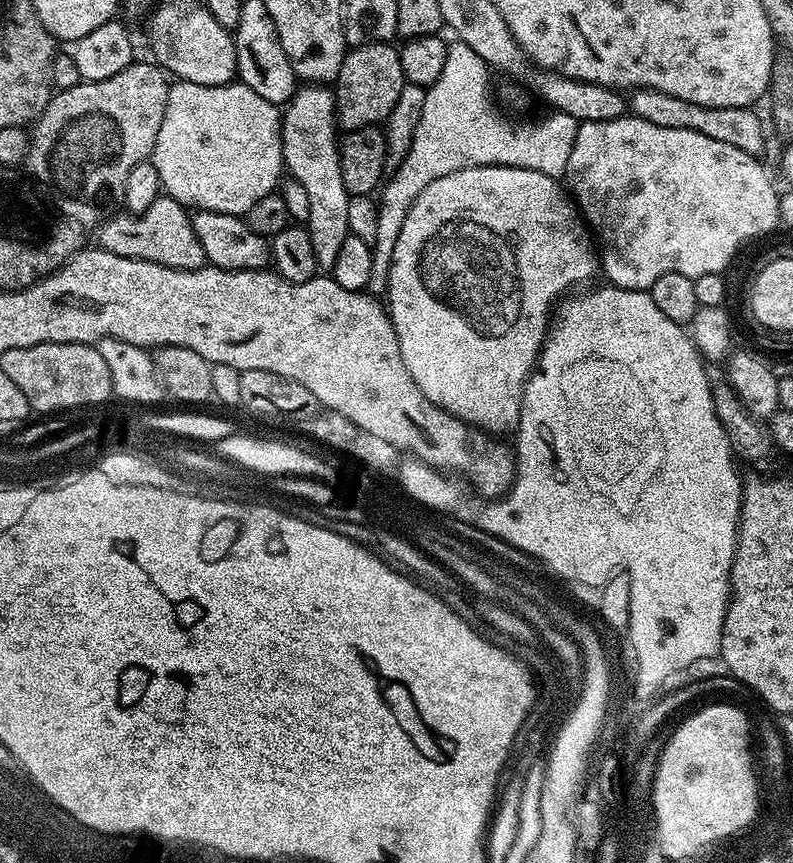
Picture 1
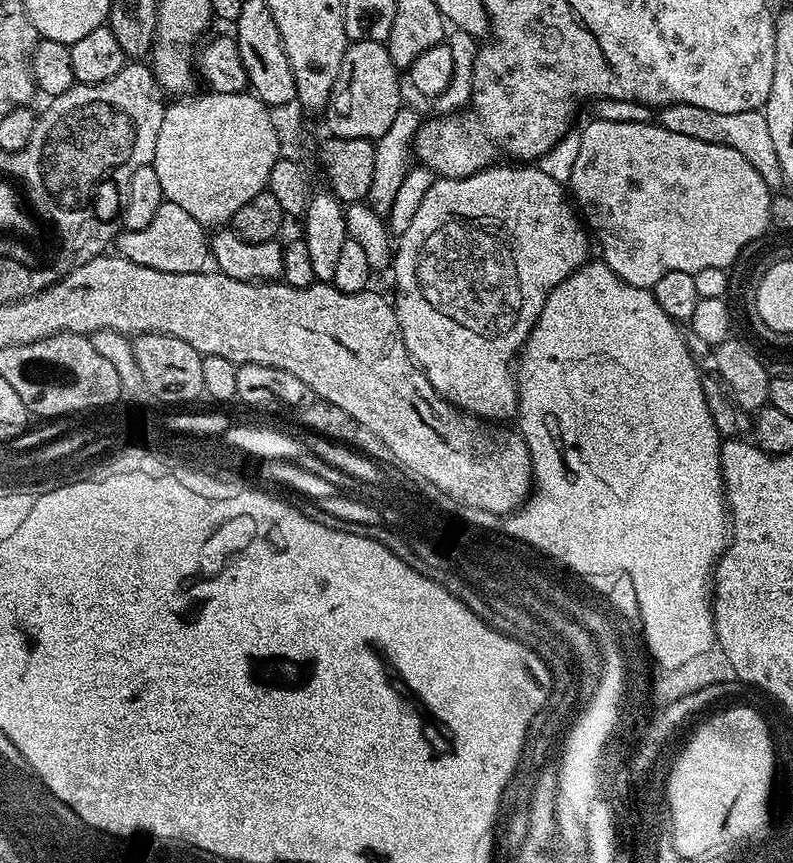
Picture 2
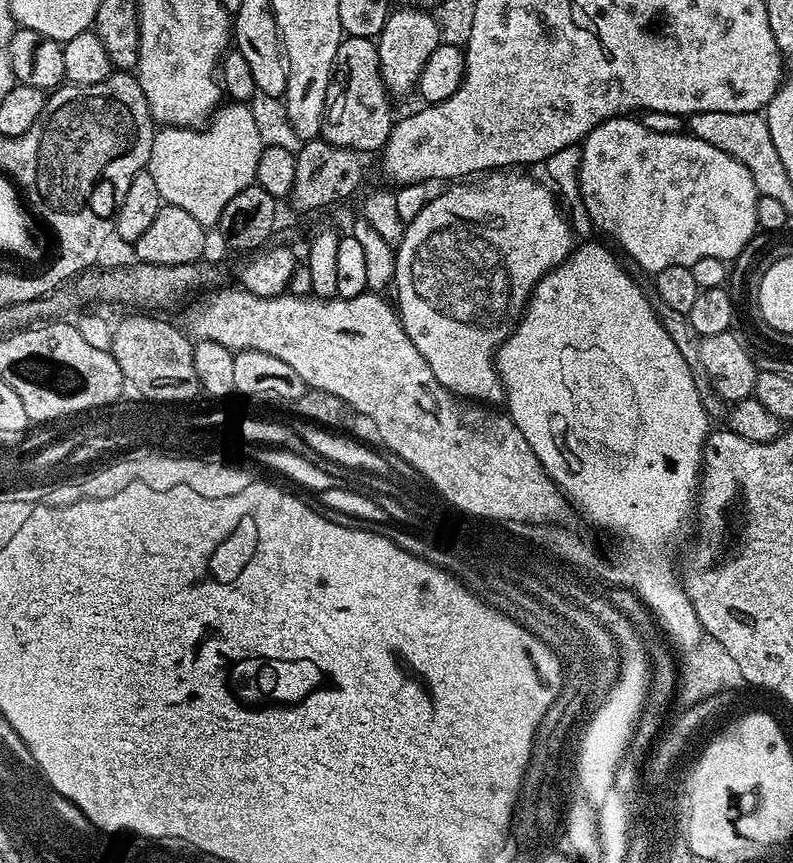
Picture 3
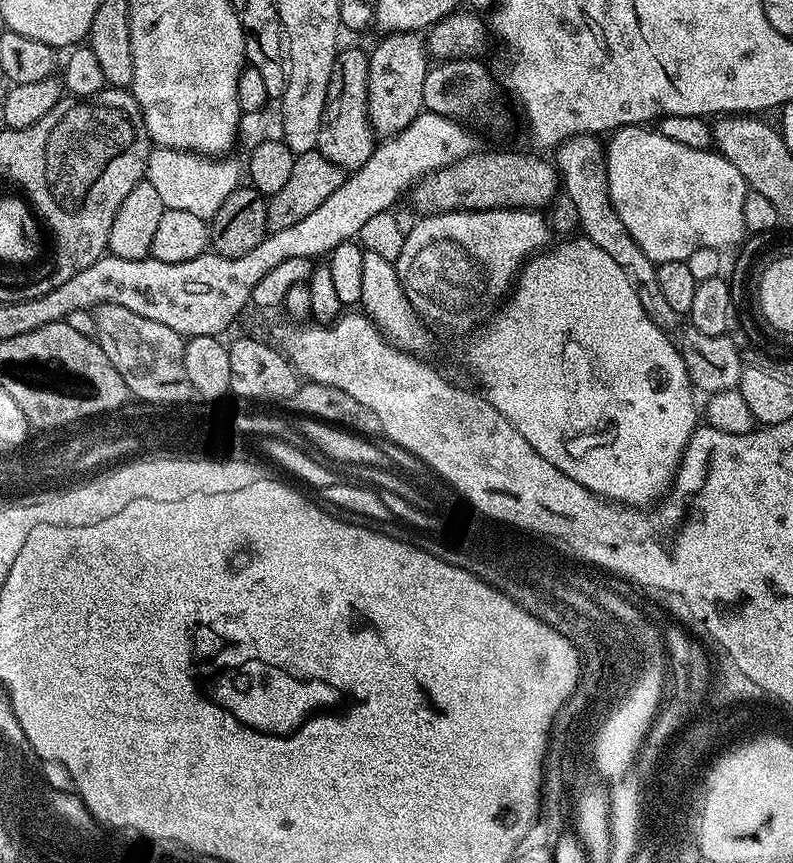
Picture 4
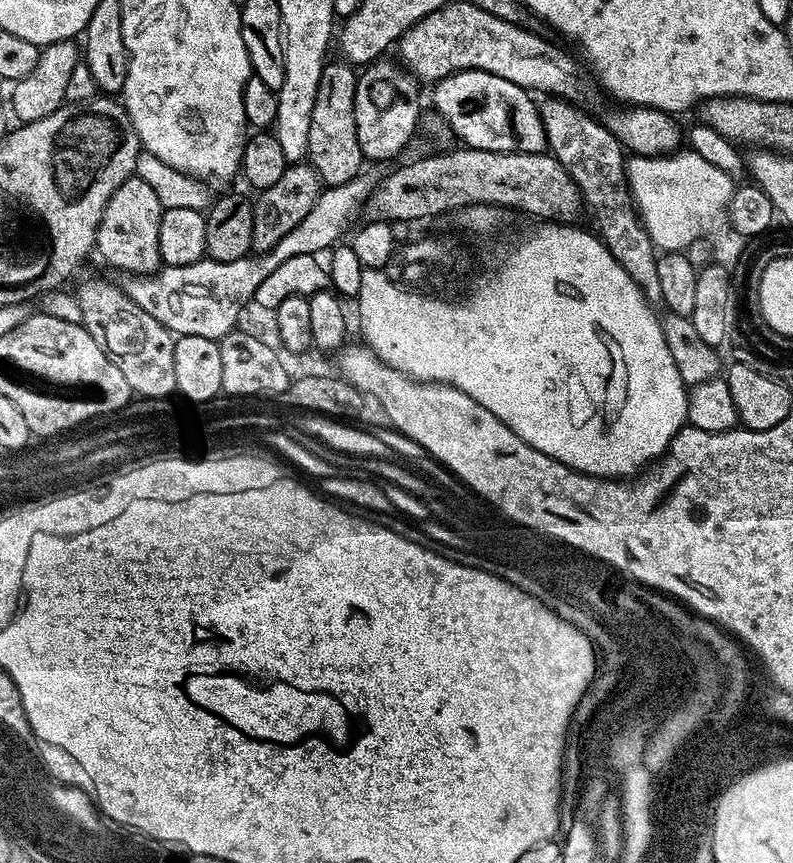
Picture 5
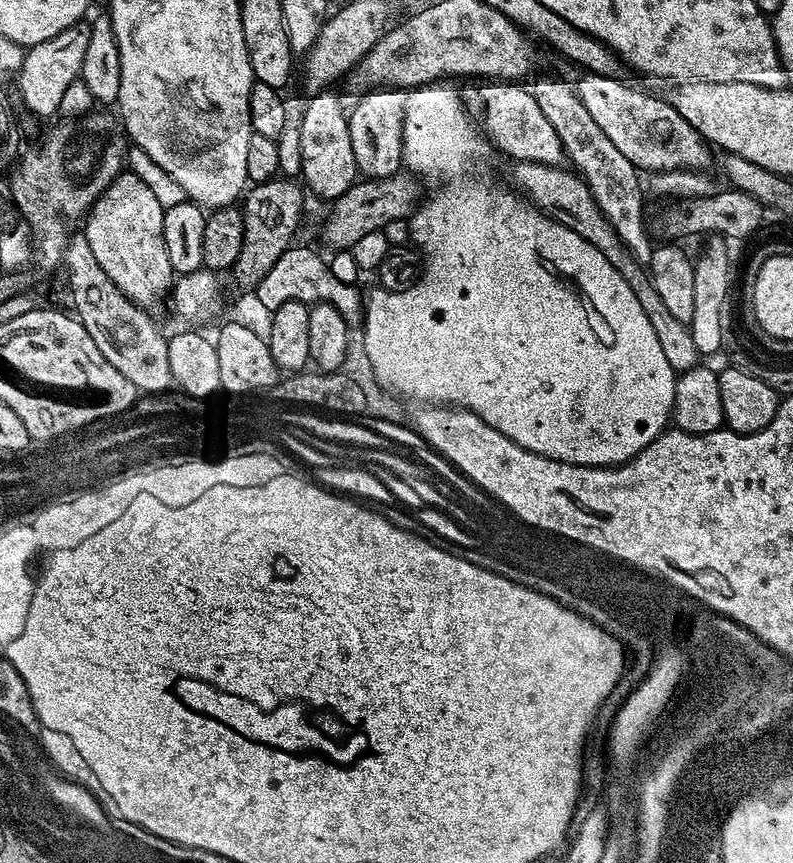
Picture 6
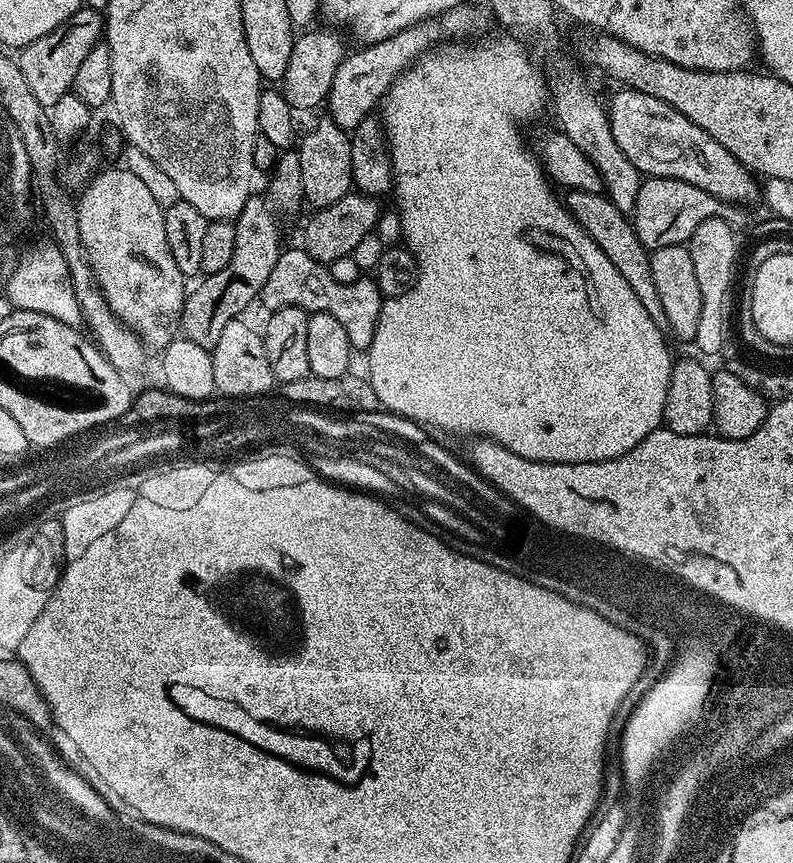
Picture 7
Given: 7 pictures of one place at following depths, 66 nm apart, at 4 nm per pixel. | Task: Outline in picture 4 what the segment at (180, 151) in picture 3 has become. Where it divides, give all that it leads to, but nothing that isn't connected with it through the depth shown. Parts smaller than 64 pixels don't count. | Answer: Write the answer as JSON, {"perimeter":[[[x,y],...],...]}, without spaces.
{"perimeter":[[[153,147],[145,162],[146,183],[154,186],[165,208],[187,210],[197,218],[211,221],[218,214],[218,206],[242,184],[242,164],[232,158],[201,156],[199,152],[180,152],[176,148]]]}

